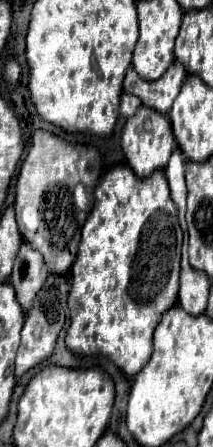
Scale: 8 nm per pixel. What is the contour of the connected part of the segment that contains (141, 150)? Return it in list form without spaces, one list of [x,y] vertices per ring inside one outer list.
[[[141,105],[137,109],[137,113],[125,123],[125,129],[121,133],[121,149],[125,153],[127,165],[133,169],[133,173],[139,179],[149,177],[157,169],[165,169],[173,149],[177,149],[175,137],[173,137],[171,125],[169,125],[169,119],[167,117],[157,117],[157,113],[153,113],[153,109],[145,109]]]

